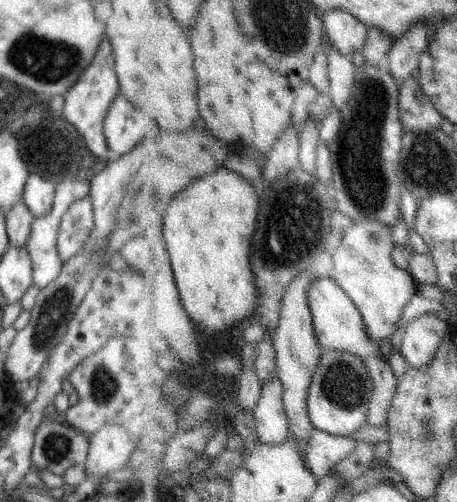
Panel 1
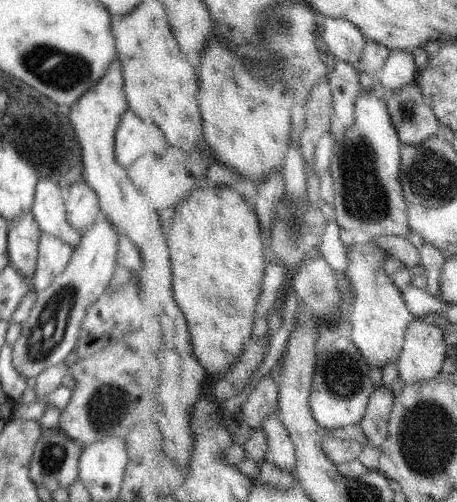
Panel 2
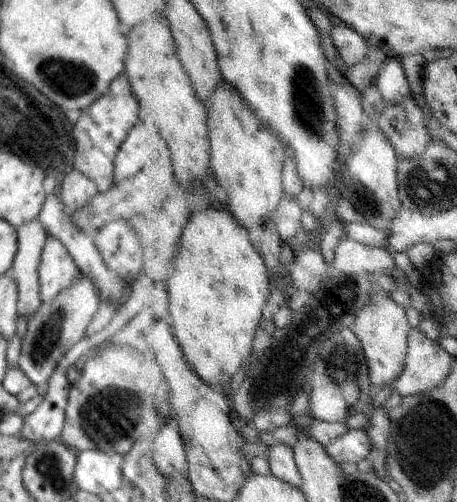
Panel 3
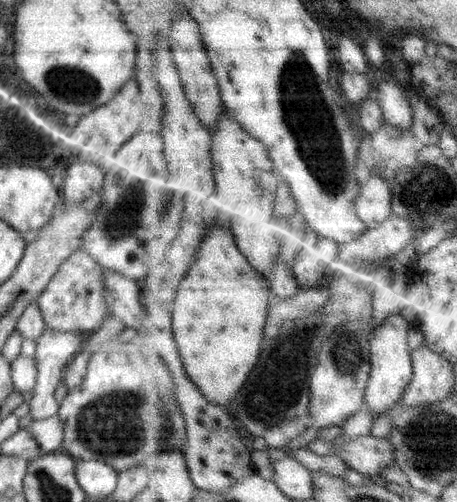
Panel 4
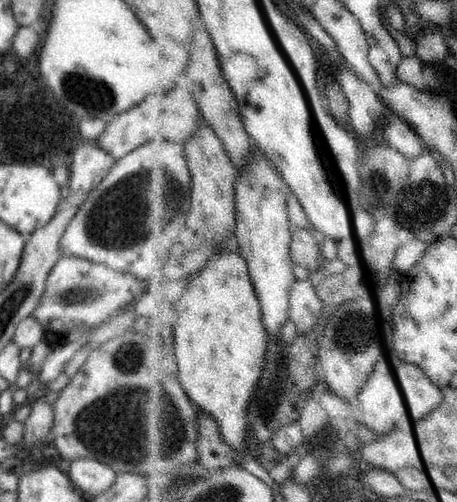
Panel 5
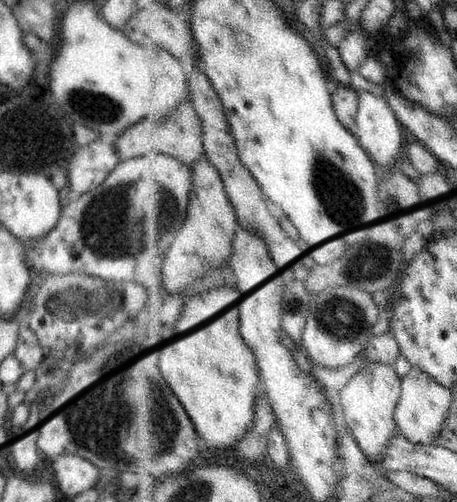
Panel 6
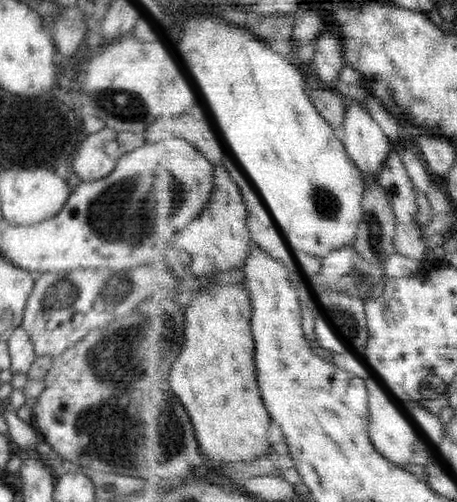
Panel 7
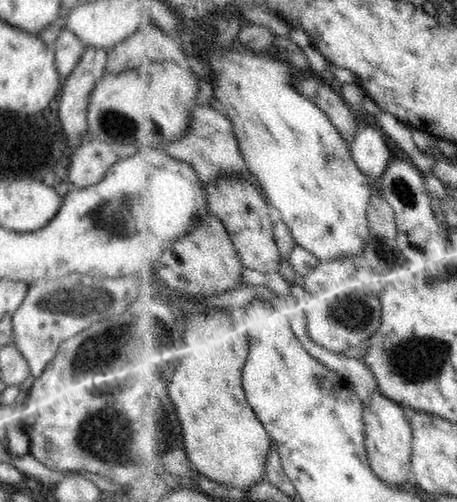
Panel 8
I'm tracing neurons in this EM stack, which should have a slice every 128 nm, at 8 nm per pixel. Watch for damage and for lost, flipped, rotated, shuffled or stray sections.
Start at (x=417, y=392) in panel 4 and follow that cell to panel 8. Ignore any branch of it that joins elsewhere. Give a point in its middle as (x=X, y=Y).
(x=438, y=445)

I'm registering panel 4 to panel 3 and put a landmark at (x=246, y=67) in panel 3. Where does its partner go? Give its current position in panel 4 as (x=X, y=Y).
(x=242, y=65)

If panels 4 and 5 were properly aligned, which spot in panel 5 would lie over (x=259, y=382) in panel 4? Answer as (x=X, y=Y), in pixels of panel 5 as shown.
(x=262, y=377)

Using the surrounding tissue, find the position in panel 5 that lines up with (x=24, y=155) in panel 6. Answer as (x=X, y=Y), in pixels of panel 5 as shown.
(x=26, y=150)

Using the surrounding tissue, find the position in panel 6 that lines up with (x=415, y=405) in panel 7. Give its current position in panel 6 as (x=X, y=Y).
(x=426, y=390)

